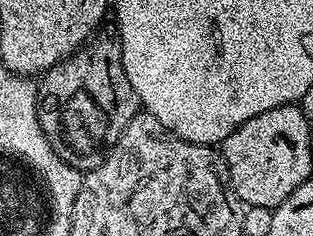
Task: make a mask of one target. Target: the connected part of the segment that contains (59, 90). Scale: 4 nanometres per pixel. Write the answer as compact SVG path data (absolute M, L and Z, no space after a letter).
M114 25L100 26L83 46L78 47L74 53L56 63L54 67L50 67L48 71L42 72L42 79L43 84L40 82L37 87L40 125L56 154L62 157L95 154L98 156L104 148L119 140L125 125L133 121L141 107L137 93L133 85L129 85L129 77L125 73L119 28Z

